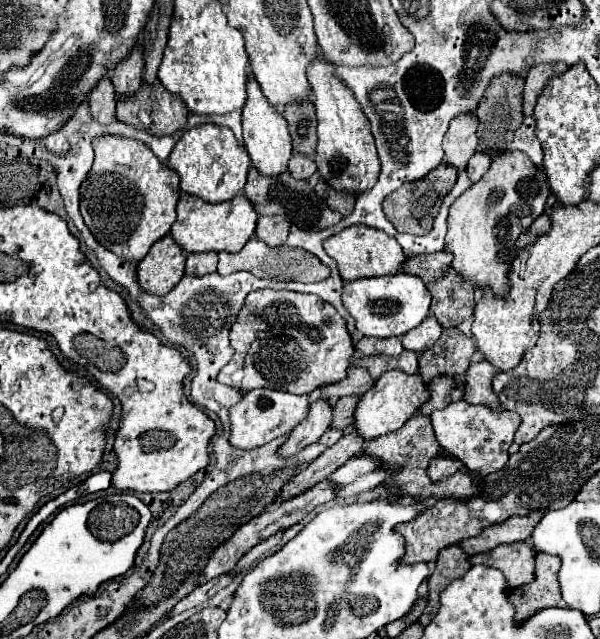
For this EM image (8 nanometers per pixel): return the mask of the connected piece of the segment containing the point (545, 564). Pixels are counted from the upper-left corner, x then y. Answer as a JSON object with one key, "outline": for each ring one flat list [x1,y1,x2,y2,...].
{"outline":[[537,552,535,580,527,586,519,586,511,590,511,602,517,608,517,620,531,616,533,610,541,610,543,606,567,608,567,602,561,598,557,572,561,568,561,558,547,552]]}

